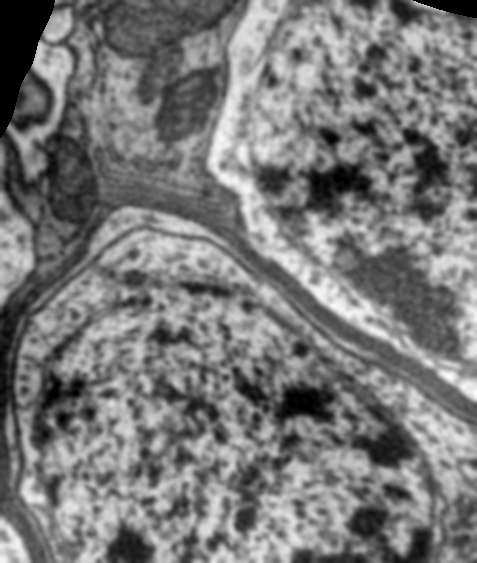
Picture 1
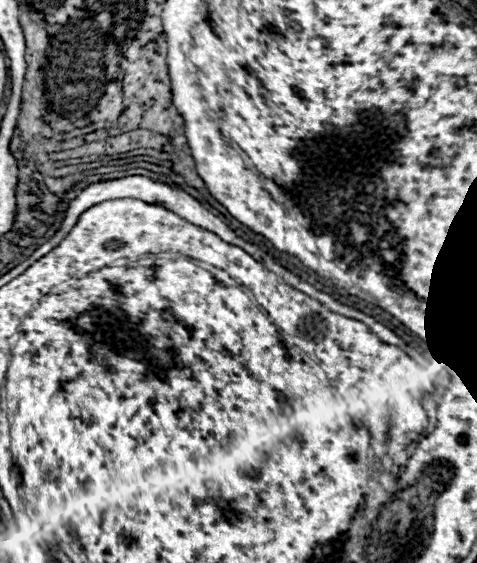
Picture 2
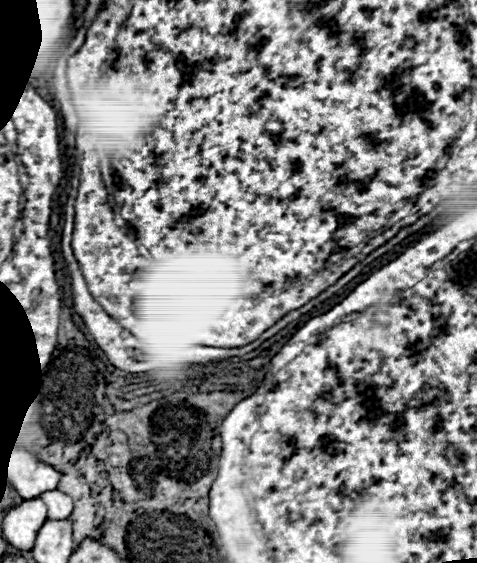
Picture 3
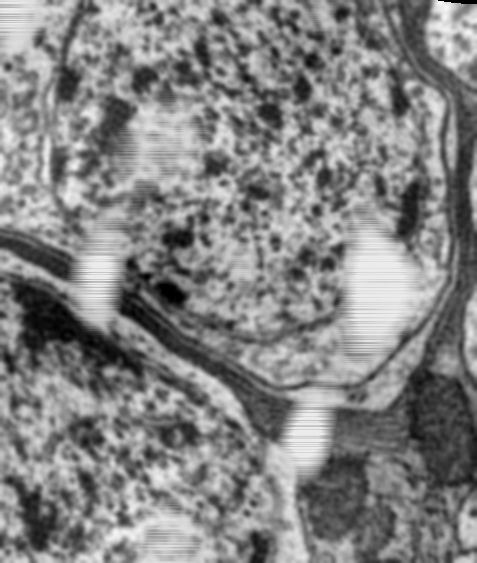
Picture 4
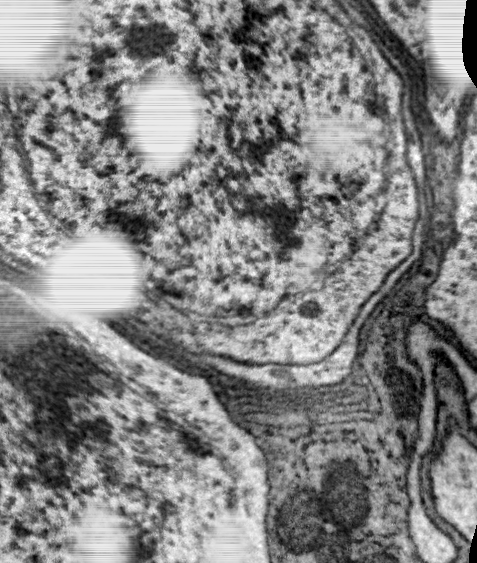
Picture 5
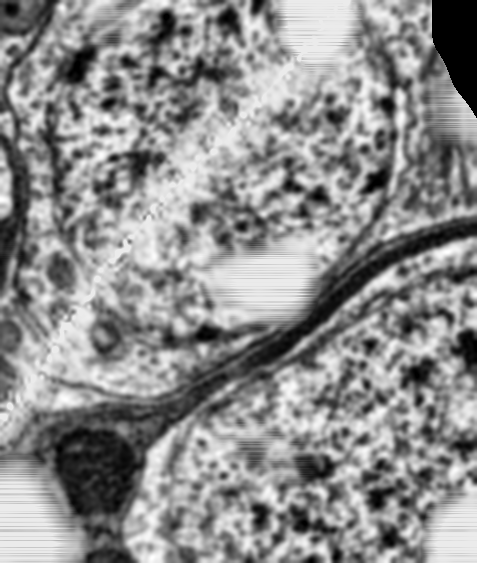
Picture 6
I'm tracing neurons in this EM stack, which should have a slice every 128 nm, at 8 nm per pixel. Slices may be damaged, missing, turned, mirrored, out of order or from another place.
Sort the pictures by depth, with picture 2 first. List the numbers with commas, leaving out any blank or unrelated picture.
2, 5, 1, 4, 3, 6

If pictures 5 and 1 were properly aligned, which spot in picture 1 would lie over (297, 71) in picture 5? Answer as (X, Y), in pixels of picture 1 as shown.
(122, 523)

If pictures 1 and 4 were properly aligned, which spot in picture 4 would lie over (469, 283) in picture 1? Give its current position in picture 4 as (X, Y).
(12, 360)

